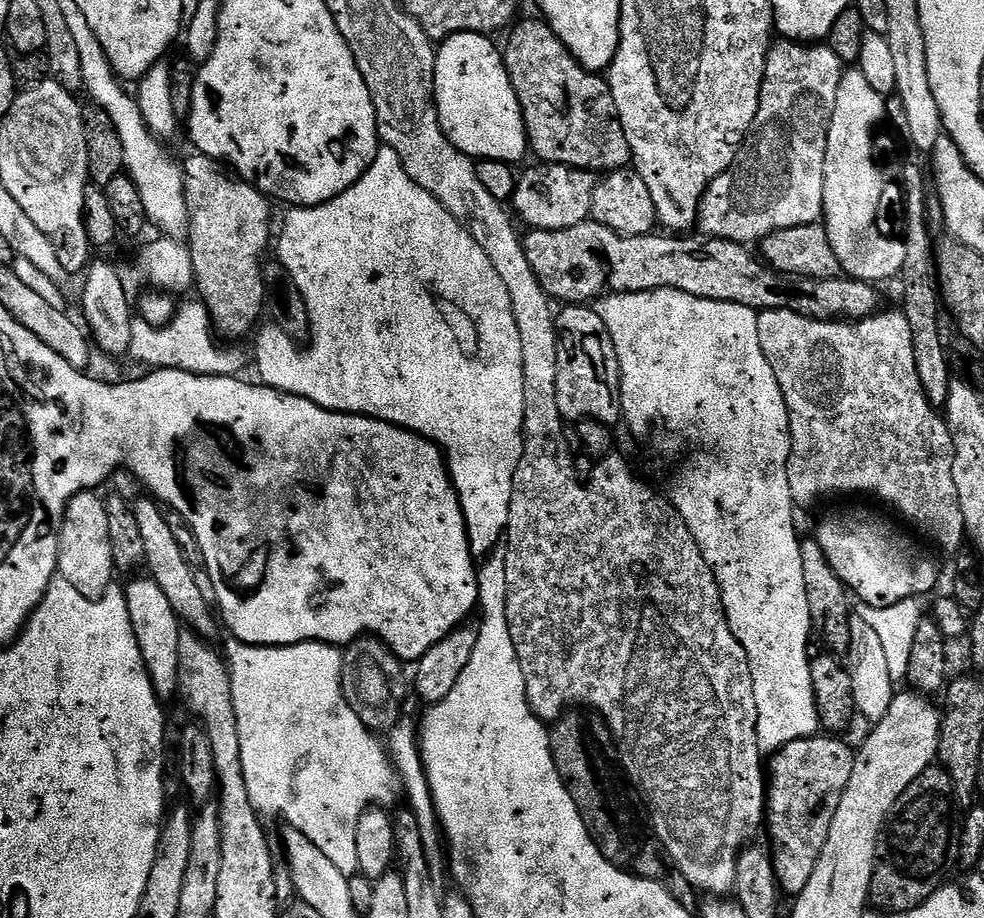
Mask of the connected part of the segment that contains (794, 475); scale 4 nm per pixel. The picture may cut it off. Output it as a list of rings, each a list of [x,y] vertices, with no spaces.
[[[766,310],[758,315],[758,342],[762,342],[762,354],[766,354],[774,378],[778,378],[790,422],[792,502],[797,509],[808,508],[827,496],[865,492],[897,508],[942,551],[956,554],[965,546],[966,535],[958,486],[954,486],[954,442],[948,421],[927,400],[919,382],[910,323],[903,311],[886,312],[855,322],[811,320],[790,310]]]

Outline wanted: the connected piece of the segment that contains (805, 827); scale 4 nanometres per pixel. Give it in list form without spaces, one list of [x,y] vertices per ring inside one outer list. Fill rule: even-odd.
[[[817,734],[795,740],[779,748],[771,757],[772,765],[769,763],[766,768],[766,832],[768,828],[768,836],[772,839],[772,865],[781,891],[787,895],[789,892],[792,898],[806,890],[806,882],[814,875],[822,846],[826,846],[826,834],[830,834],[830,822],[834,822],[834,814],[838,814],[838,802],[842,802],[846,782],[850,782],[850,773],[854,770],[856,753],[853,745],[842,739],[832,734]]]

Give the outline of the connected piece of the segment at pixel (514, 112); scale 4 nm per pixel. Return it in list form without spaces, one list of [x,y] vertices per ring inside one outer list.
[[[459,32],[436,48],[436,109],[446,138],[477,161],[504,160],[515,165],[529,155],[524,115],[514,94],[501,49],[491,35]]]

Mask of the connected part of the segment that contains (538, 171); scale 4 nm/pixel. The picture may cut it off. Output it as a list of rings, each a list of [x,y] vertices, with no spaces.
[[[540,162],[535,166],[537,168],[528,168],[519,173],[516,193],[510,201],[515,215],[519,219],[521,216],[529,224],[529,229],[541,232],[570,230],[570,226],[578,226],[583,220],[589,219],[592,210],[593,173],[586,168],[567,168],[561,164]]]

